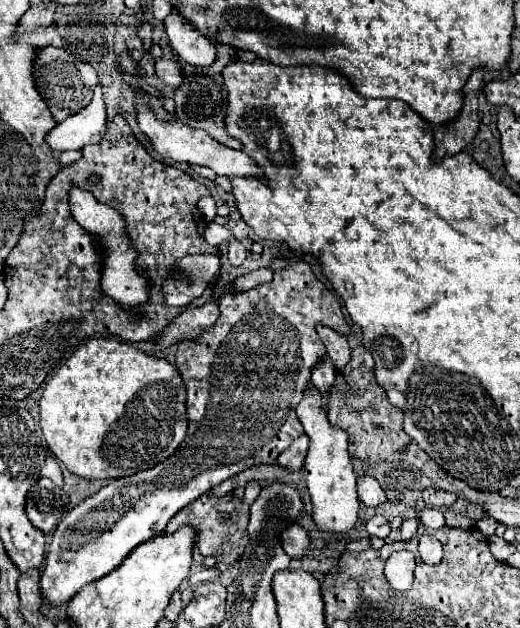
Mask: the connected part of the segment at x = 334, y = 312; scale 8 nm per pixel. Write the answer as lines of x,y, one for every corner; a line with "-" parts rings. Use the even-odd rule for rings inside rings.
295,259
287,269
275,271
271,283
257,285
243,293
225,293
217,305
221,315
215,325
191,341
185,339
177,343
175,365
187,385
189,431
185,441
163,463
115,479
93,497
87,497
57,525
47,549
47,565
41,573
41,593
51,605
61,605
87,583
111,573
133,547
145,539
161,535
169,519
199,495
209,493
223,479
229,479
251,465
273,463
283,449
287,449
297,437
305,435
295,409
311,383
313,367
327,355
325,347
317,345
315,325
323,323
343,337
353,335
335,293
313,275
305,259

